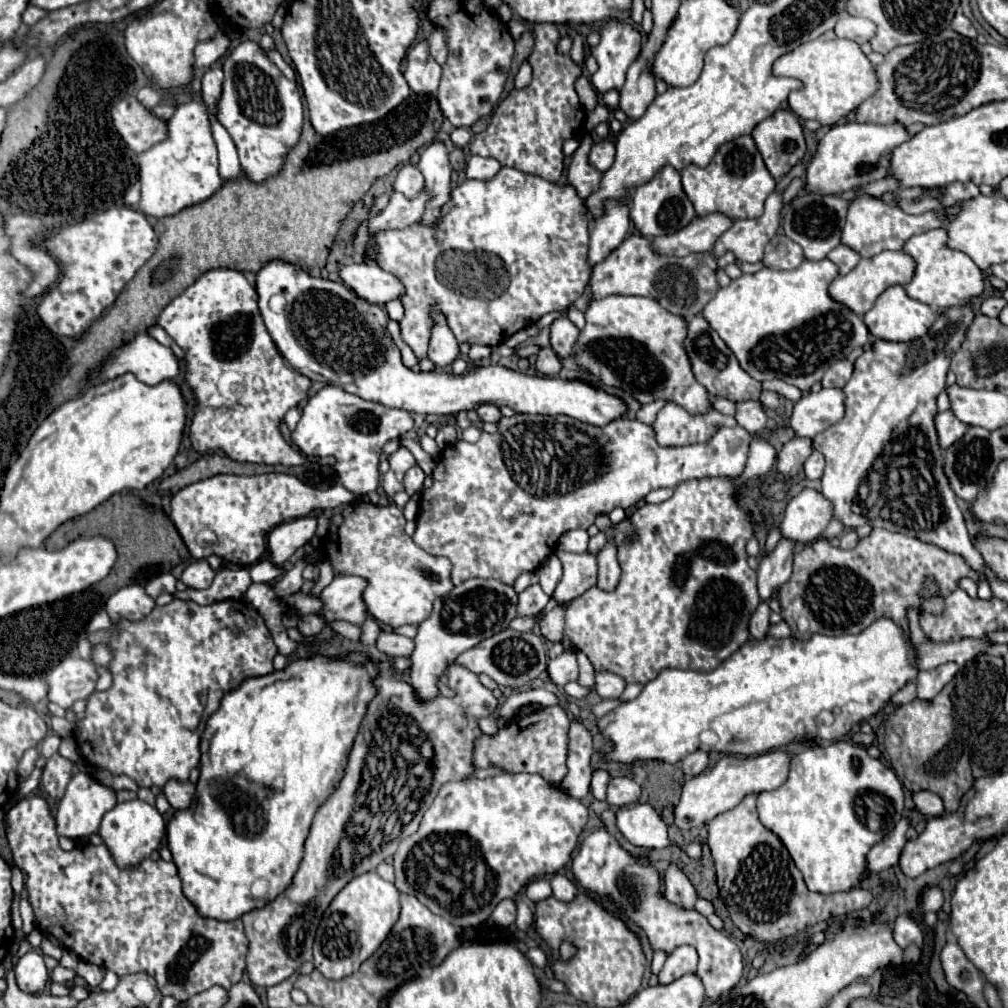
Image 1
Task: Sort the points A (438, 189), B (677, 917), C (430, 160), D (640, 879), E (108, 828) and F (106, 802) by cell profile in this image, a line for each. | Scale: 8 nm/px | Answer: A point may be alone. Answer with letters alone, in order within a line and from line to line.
A C
B D
E
F

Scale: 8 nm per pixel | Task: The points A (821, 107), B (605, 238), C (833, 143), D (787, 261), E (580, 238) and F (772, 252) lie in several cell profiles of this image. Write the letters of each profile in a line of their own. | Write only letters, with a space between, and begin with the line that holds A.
A
B
C
D F
E

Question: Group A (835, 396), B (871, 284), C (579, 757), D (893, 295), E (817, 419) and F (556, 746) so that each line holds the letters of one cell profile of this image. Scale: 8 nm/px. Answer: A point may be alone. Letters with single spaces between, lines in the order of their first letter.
A E
B
C
D
F

